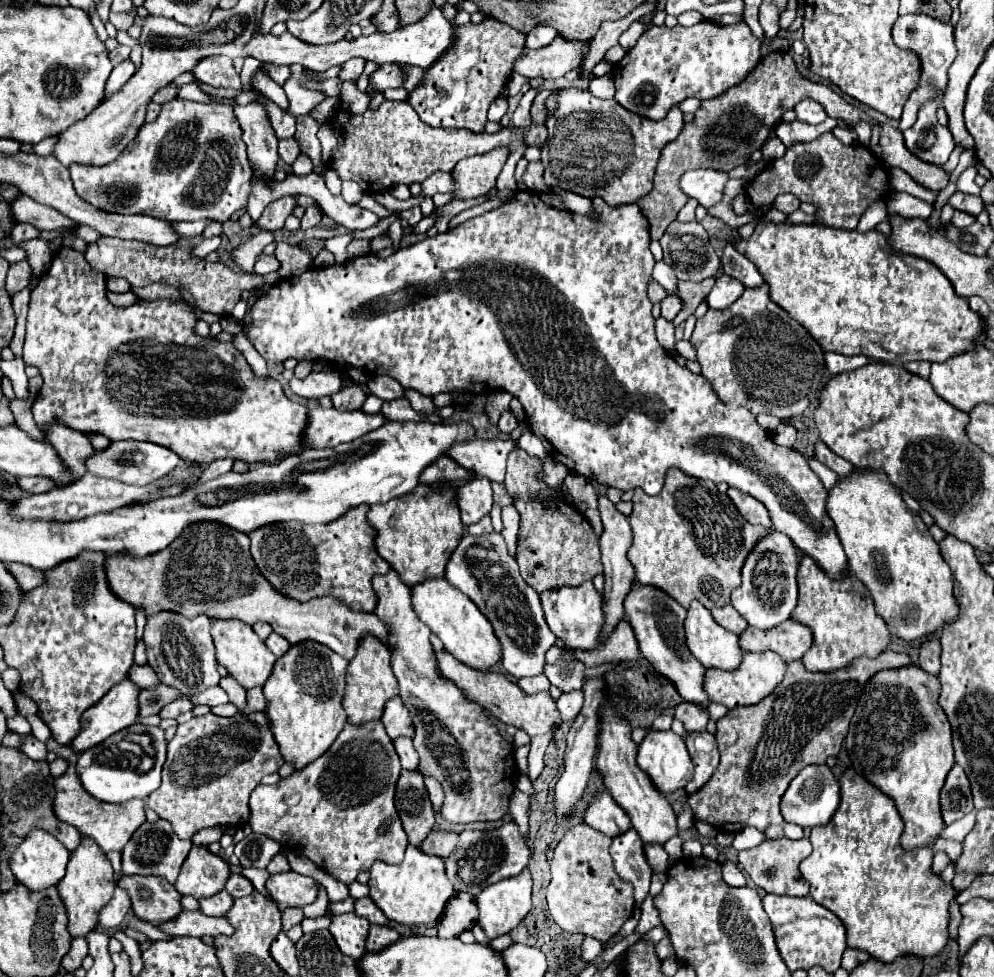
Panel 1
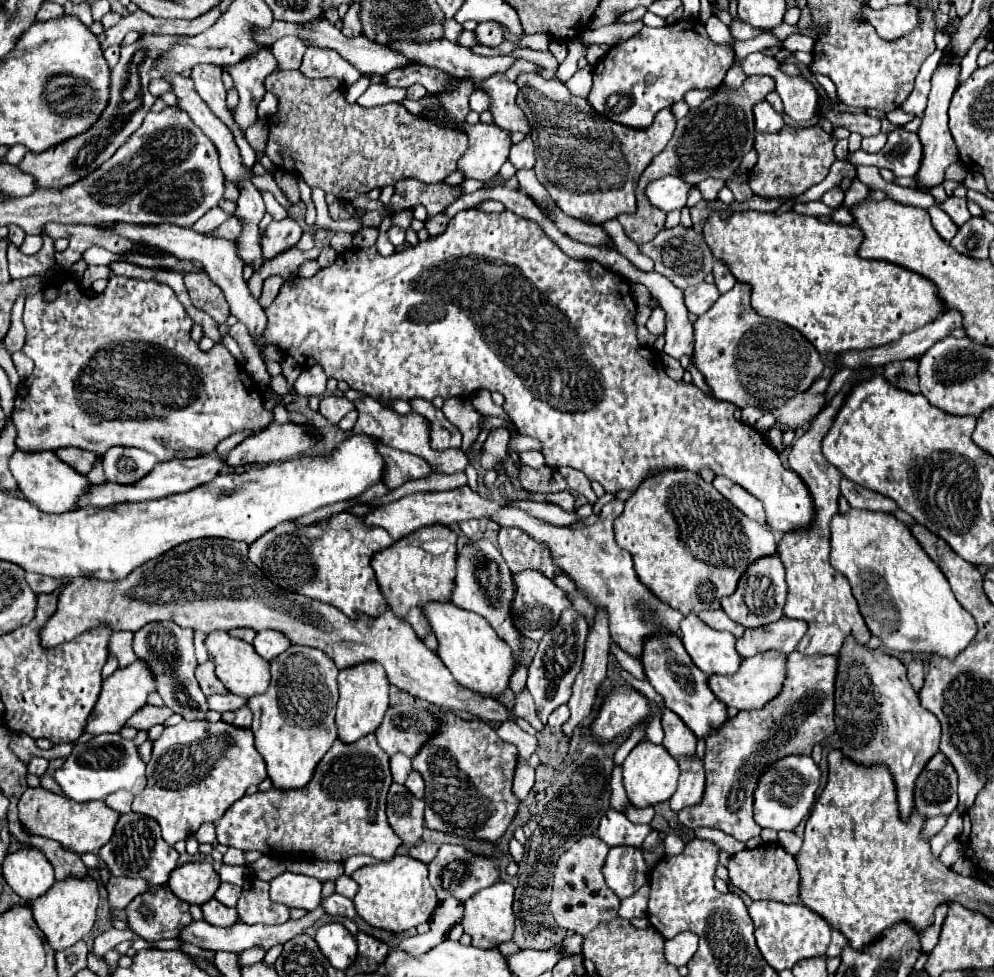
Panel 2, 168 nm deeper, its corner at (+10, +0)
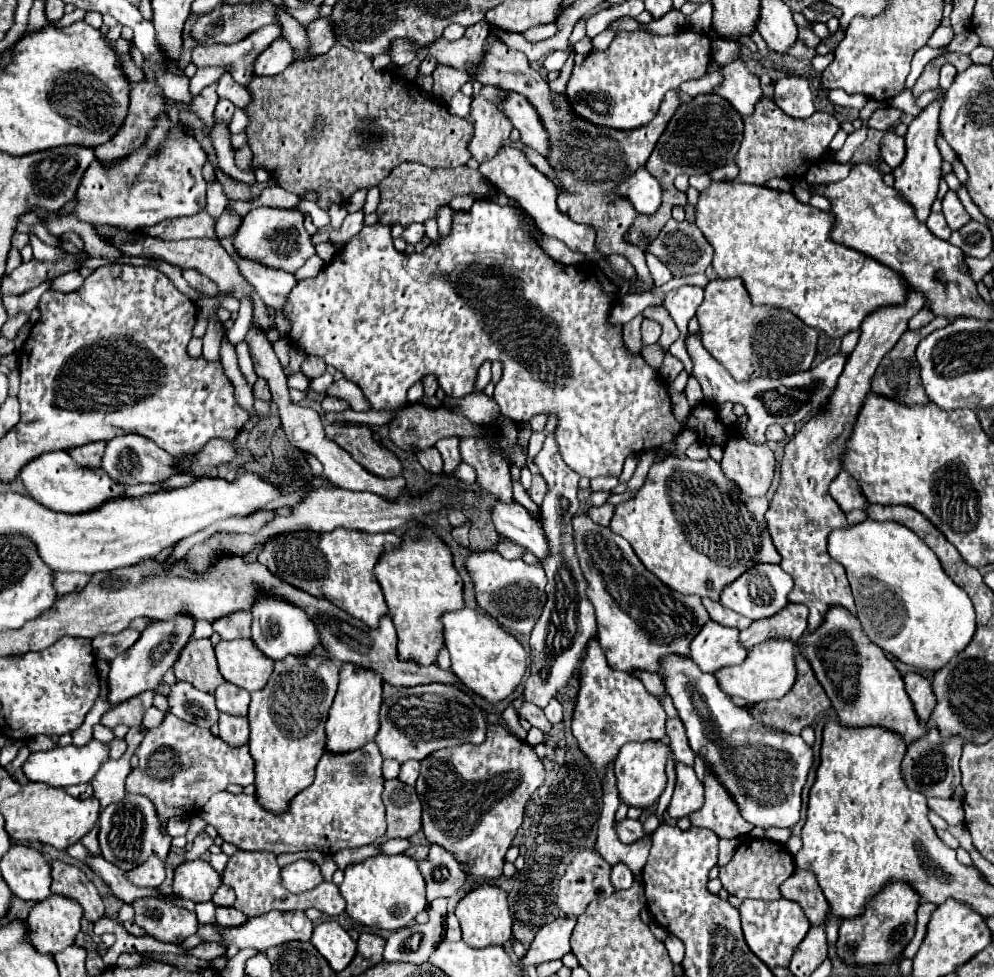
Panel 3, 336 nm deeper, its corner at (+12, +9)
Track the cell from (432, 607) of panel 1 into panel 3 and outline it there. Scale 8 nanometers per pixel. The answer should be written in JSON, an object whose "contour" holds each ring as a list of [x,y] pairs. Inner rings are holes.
{"contour":[[[460,609],[442,617],[446,649],[452,657],[454,675],[476,695],[486,699],[490,705],[504,701],[522,681],[526,673],[526,651],[524,647],[498,623],[474,609]]]}

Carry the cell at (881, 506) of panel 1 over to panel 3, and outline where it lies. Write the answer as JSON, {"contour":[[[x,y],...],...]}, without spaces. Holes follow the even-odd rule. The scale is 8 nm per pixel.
{"contour":[[[866,519],[848,529],[832,531],[828,537],[828,553],[846,569],[862,629],[874,645],[878,645],[894,659],[934,673],[946,667],[950,659],[964,651],[972,641],[976,633],[976,615],[970,597],[944,573],[932,549],[926,547],[924,541],[908,527],[890,521],[880,523]]]}

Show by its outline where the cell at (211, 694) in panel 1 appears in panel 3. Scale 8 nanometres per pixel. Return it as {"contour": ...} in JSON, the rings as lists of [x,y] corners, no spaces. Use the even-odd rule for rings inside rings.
{"contour":[[[224,681],[216,691],[216,707],[220,713],[228,713],[228,715],[236,715],[236,717],[244,717],[248,713],[248,703],[250,703],[250,693],[230,685],[228,681]]]}

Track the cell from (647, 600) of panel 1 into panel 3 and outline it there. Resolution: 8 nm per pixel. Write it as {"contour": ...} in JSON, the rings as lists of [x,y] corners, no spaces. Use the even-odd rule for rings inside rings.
{"contour":[[[666,657],[666,659],[662,661],[662,677],[664,677],[664,683],[666,683],[666,693],[672,697],[674,707],[676,707],[676,711],[678,711],[678,717],[682,719],[682,723],[684,723],[684,727],[686,727],[686,735],[688,735],[688,741],[690,741],[692,751],[694,751],[696,755],[700,755],[700,757],[704,759],[704,765],[706,765],[716,777],[722,779],[722,785],[726,785],[726,789],[730,789],[730,793],[734,795],[734,801],[738,801],[738,811],[742,813],[742,817],[744,817],[748,823],[752,823],[754,827],[762,827],[762,829],[770,829],[770,827],[794,827],[794,825],[798,823],[798,819],[800,819],[800,793],[802,793],[802,787],[804,787],[804,783],[806,783],[808,769],[812,767],[812,749],[810,749],[810,745],[806,745],[800,735],[782,733],[782,731],[778,731],[778,729],[770,729],[770,727],[754,721],[754,717],[750,717],[750,713],[748,713],[746,709],[736,707],[736,705],[730,701],[730,697],[718,687],[714,675],[702,673],[702,671],[698,669],[698,665],[696,665],[692,659],[688,659],[688,657]]]}

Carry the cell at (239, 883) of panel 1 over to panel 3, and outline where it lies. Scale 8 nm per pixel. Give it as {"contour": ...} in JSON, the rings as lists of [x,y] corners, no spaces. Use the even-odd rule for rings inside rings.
{"contour":[[[220,885],[218,887],[218,891],[214,893],[214,897],[212,897],[212,903],[216,905],[216,907],[232,907],[234,905],[234,891],[228,887],[228,885]]]}

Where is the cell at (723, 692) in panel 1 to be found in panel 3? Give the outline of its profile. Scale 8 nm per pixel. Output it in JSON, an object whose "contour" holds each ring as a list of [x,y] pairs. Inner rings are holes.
{"contour":[[[770,639],[766,643],[760,643],[748,651],[748,657],[744,663],[734,667],[724,667],[718,673],[714,673],[718,679],[718,685],[728,693],[730,697],[738,695],[746,701],[760,703],[768,699],[784,697],[786,691],[794,687],[796,681],[796,665],[794,665],[794,641],[790,639]]]}

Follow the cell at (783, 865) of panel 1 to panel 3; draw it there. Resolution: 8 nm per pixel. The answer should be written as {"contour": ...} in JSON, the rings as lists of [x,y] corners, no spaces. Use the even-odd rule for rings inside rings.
{"contour":[[[746,839],[736,849],[732,861],[724,867],[720,867],[720,883],[722,889],[726,889],[730,895],[736,895],[738,899],[764,899],[772,901],[780,897],[780,885],[794,873],[796,865],[792,855],[786,851],[784,845],[774,843],[770,839]]]}

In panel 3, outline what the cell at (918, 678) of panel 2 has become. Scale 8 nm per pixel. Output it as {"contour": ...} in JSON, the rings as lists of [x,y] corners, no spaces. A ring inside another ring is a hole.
{"contour":[[[906,673],[904,685],[906,685],[906,693],[914,705],[914,713],[918,717],[918,721],[928,723],[932,709],[936,705],[936,697],[934,697],[930,681],[918,673]]]}

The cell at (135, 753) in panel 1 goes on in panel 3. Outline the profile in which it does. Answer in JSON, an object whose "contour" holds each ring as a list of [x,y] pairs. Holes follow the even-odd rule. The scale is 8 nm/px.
{"contour":[[[92,739],[84,747],[74,747],[74,745],[54,747],[50,751],[30,753],[26,763],[22,765],[22,771],[28,777],[28,781],[42,781],[42,783],[48,783],[52,787],[68,787],[68,785],[78,785],[78,783],[90,783],[94,779],[96,771],[100,769],[100,763],[108,759],[108,751],[110,749],[96,739]]]}

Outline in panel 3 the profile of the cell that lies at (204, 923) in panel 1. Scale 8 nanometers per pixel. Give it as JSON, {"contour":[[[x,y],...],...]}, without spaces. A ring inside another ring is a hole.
{"contour":[[[270,911],[262,917],[252,917],[248,919],[242,927],[232,927],[232,929],[220,929],[220,935],[224,937],[224,941],[228,943],[228,949],[224,953],[224,956],[231,958],[240,949],[244,947],[254,947],[258,951],[264,951],[268,947],[276,947],[276,945],[282,945],[286,941],[310,941],[312,937],[312,921],[302,913],[302,911],[288,911],[288,913],[282,913],[282,911]]]}

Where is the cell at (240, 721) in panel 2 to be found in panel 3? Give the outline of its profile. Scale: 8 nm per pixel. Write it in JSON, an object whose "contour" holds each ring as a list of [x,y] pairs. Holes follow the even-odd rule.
{"contour":[[[220,713],[220,737],[230,747],[246,745],[248,743],[248,719],[246,717],[232,717],[226,713]]]}

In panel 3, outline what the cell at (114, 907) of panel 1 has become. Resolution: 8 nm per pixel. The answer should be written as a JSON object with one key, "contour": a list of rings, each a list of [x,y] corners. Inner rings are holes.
{"contour":[[[150,857],[146,863],[138,865],[136,869],[128,871],[128,879],[138,887],[160,887],[160,883],[166,879],[166,865],[158,857]]]}

